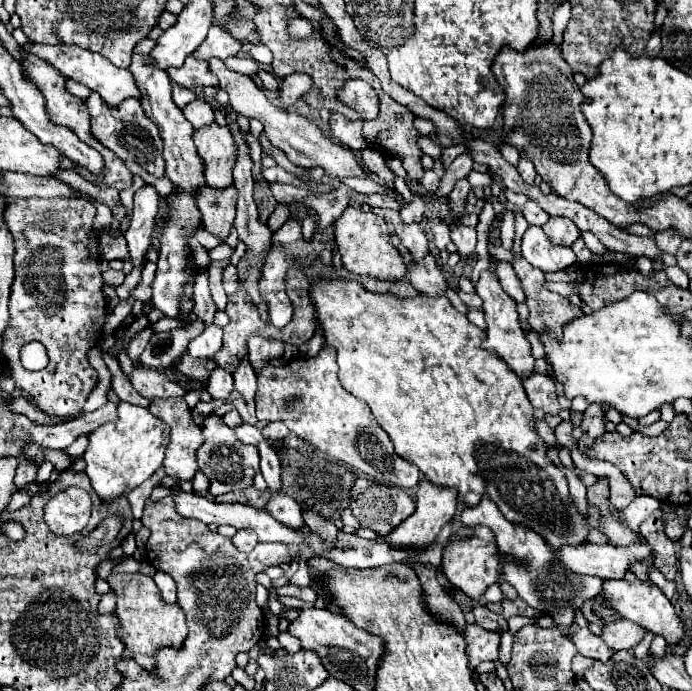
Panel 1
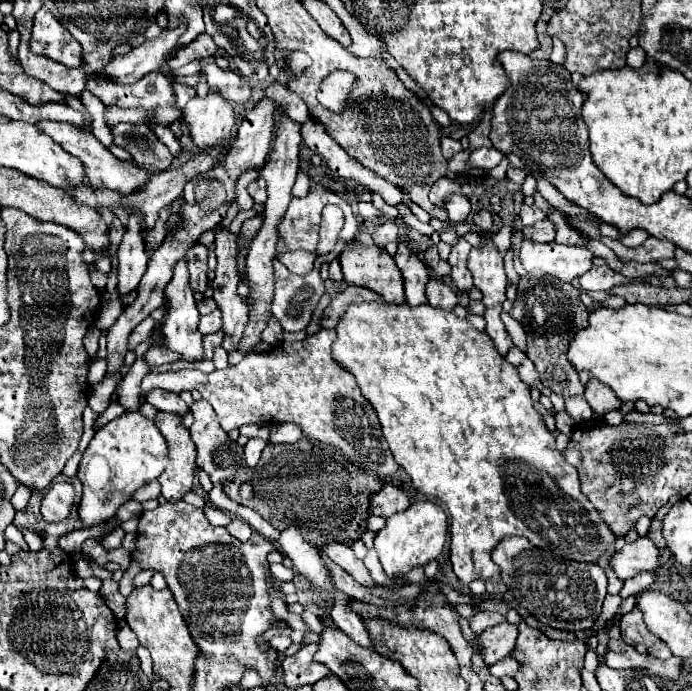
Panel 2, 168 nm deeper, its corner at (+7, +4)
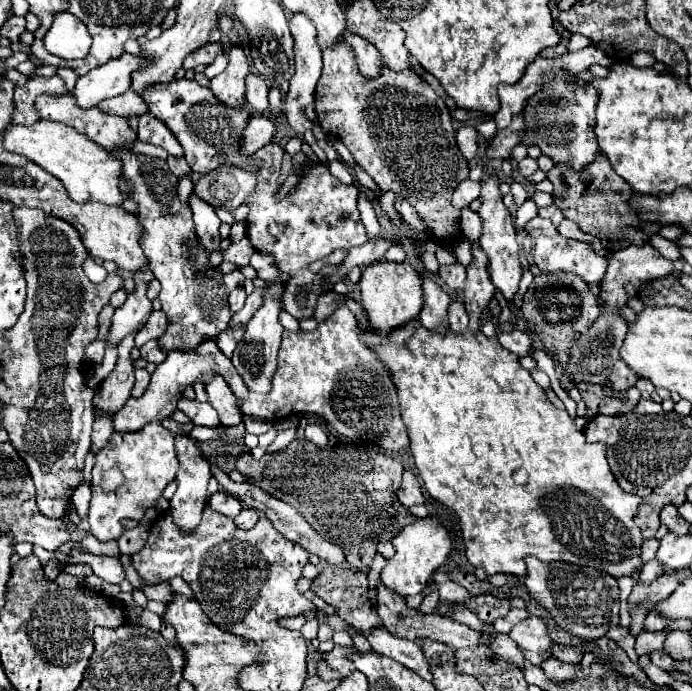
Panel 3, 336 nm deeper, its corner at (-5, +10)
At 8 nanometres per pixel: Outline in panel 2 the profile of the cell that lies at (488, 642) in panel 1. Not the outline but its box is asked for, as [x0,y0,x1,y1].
[478,623,518,665]

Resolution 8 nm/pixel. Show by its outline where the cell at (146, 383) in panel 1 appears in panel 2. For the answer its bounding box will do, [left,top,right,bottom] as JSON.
[146,391,188,415]

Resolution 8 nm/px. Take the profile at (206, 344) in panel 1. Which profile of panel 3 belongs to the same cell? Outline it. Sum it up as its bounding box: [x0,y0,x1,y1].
[230,287,246,313]

